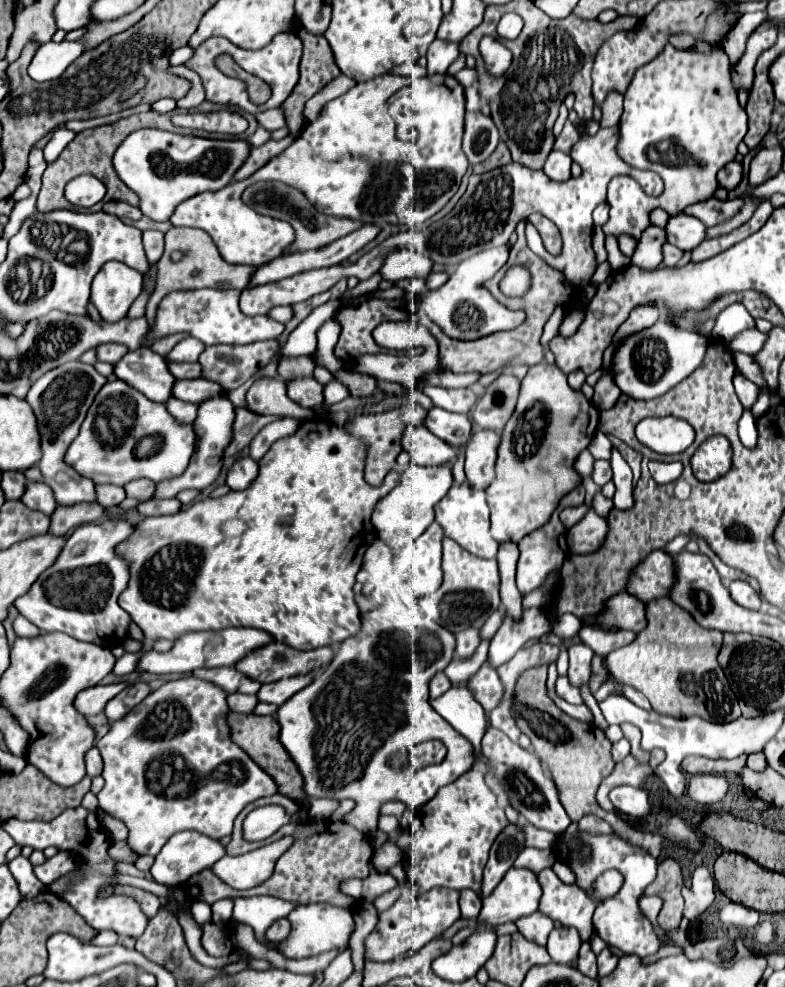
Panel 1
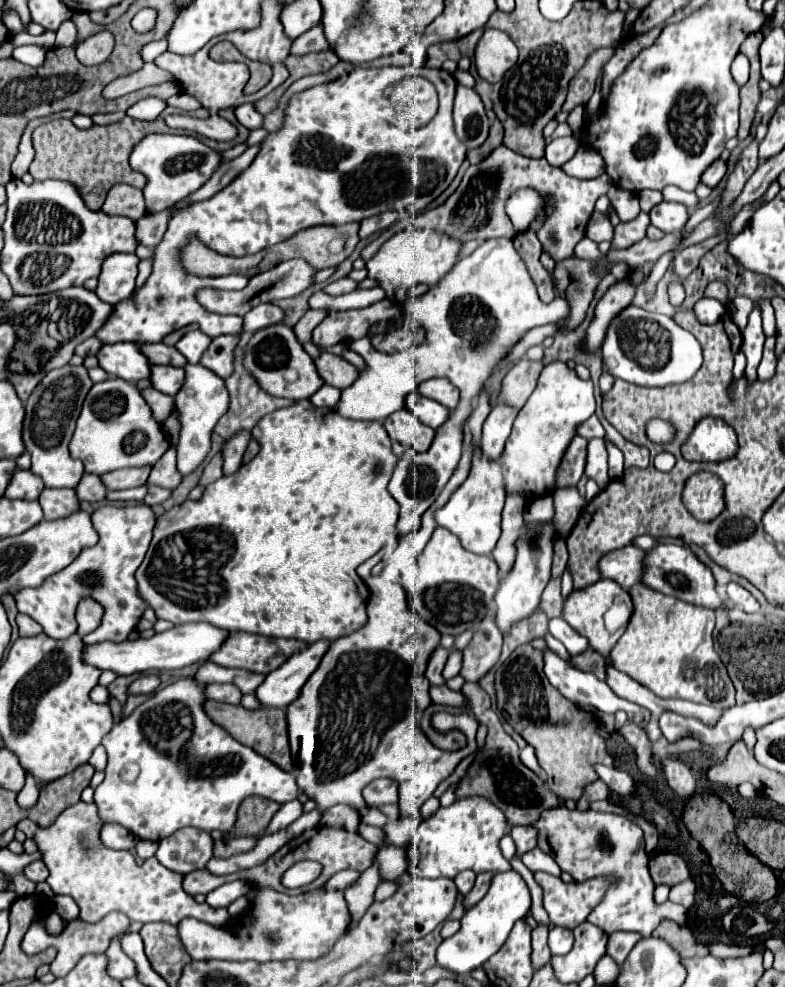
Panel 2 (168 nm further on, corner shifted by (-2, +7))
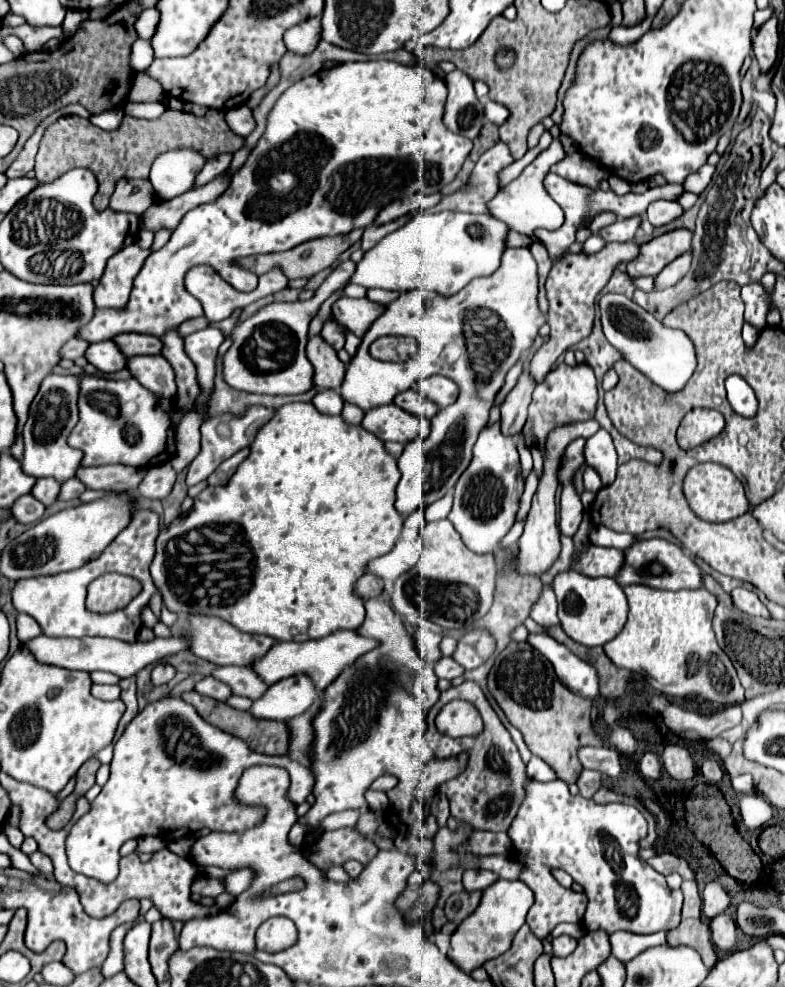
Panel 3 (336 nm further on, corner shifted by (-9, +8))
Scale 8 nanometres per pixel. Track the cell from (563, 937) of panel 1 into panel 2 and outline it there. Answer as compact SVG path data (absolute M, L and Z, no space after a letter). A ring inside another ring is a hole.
M550 927L550 937L548 937L548 947L552 955L566 955L574 945L574 933L570 929L562 927Z

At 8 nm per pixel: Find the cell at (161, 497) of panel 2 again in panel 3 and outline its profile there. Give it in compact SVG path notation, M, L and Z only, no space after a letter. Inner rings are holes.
M169 462L155 464L155 466L151 466L147 470L147 474L145 474L143 482L139 484L137 492L143 498L157 498L157 500L161 500L161 498L165 498L171 492L173 484L175 484L175 470L173 470L173 466Z

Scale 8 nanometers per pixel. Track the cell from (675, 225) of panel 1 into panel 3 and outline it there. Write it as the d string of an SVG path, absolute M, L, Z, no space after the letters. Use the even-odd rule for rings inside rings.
M655 200L647 208L647 220L653 226L663 226L663 224L675 220L681 214L683 214L683 208L677 202L671 202L671 200Z

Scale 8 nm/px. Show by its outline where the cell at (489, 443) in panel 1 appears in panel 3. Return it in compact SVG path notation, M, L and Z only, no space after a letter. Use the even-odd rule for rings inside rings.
M525 370L515 388L507 394L503 406L501 406L501 432L503 434L519 434L525 420L527 420L527 406L531 402L531 394L533 394L533 388L535 388L535 380L533 376Z

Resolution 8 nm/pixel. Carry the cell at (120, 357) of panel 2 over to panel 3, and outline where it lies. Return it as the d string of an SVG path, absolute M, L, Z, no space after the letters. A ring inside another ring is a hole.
M105 340L105 342L89 344L89 348L85 350L85 360L101 372L117 372L125 368L127 358L119 352L113 340Z

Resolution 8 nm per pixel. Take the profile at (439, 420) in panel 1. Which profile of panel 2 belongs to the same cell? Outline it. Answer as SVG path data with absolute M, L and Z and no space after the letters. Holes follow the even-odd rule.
M416 391L408 395L406 399L406 407L428 427L432 429L440 429L446 423L446 417L450 417L450 411L446 407L442 407L440 403L418 395Z

